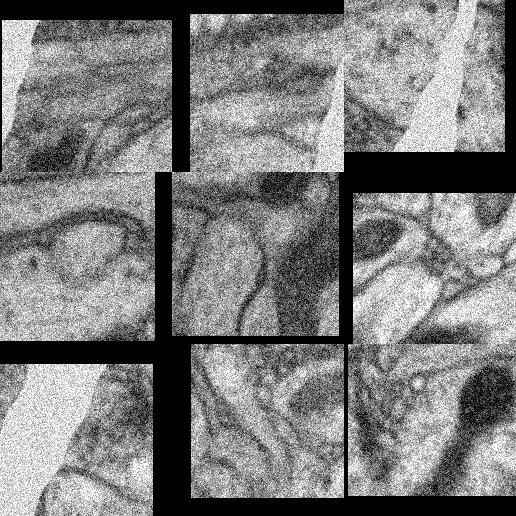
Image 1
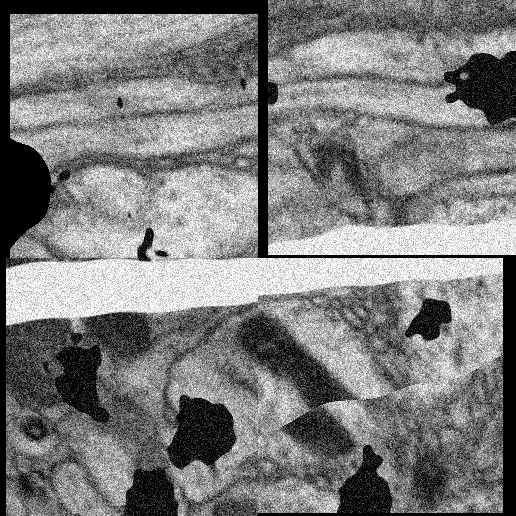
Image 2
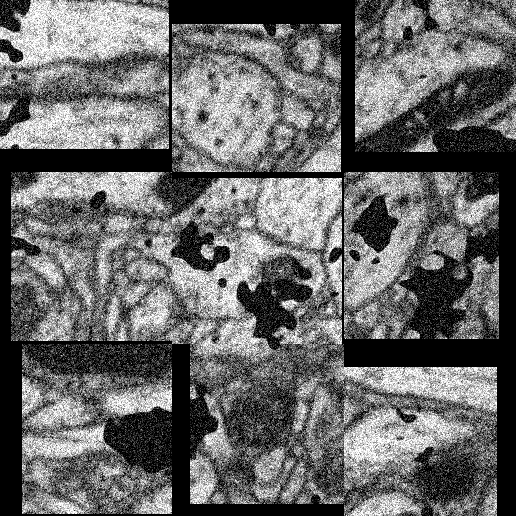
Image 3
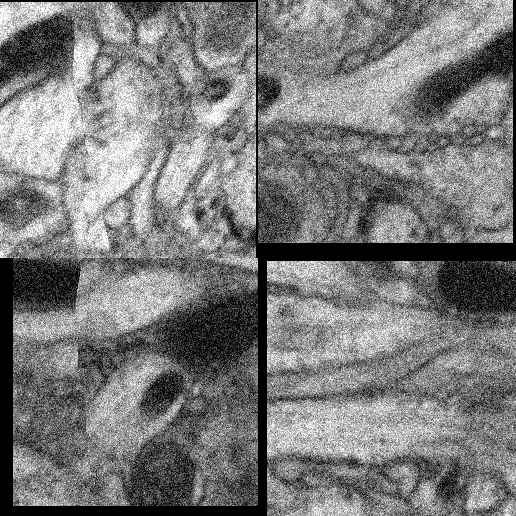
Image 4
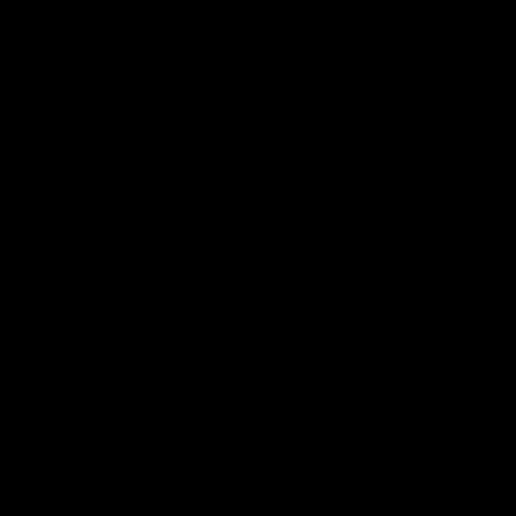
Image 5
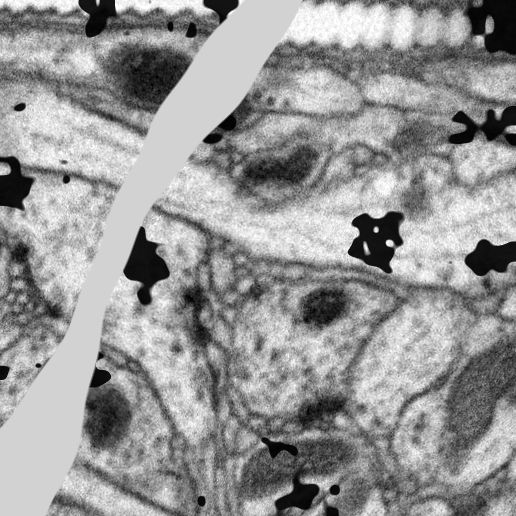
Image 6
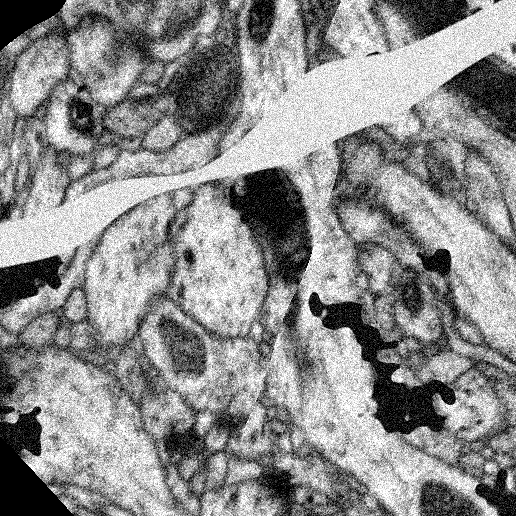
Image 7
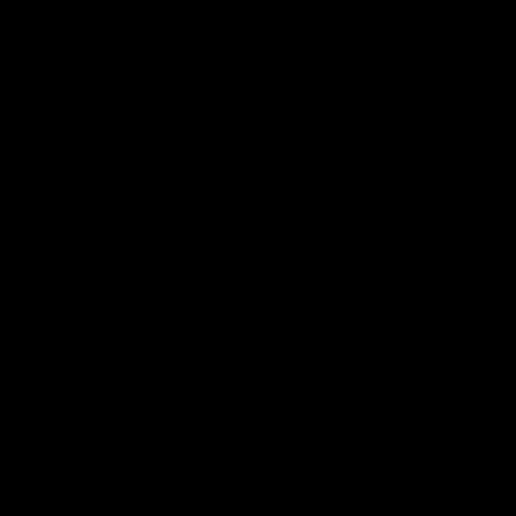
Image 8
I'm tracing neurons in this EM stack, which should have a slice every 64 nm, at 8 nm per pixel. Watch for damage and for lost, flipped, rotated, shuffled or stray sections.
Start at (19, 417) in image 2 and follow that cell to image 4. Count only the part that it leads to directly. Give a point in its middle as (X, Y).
(219, 95)

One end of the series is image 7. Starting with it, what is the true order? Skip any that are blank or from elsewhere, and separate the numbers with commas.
7, 4, 3, 2, 1, 6

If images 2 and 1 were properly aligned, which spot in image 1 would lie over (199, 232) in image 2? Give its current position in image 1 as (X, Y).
(19, 325)

